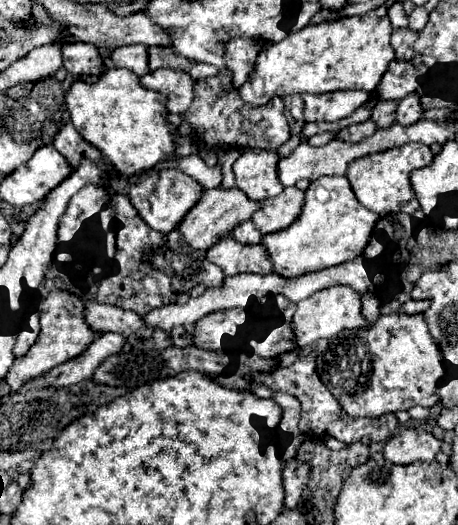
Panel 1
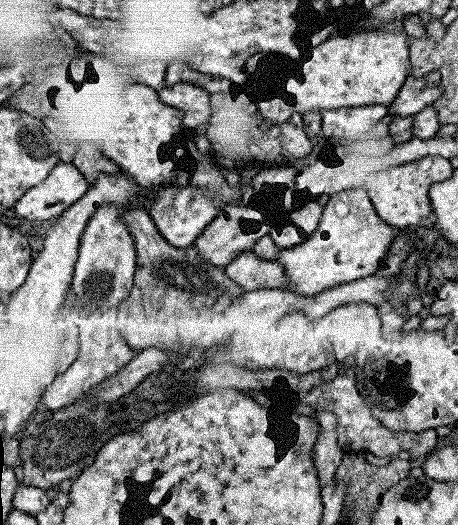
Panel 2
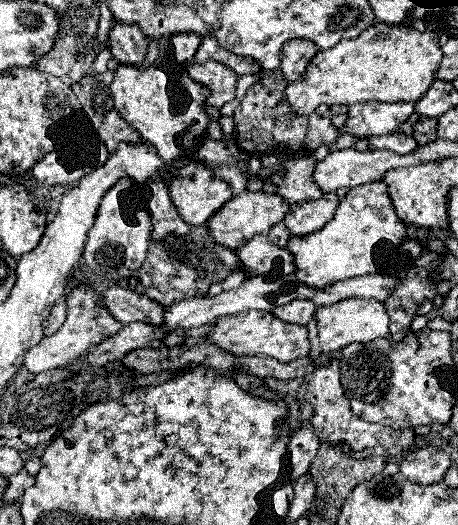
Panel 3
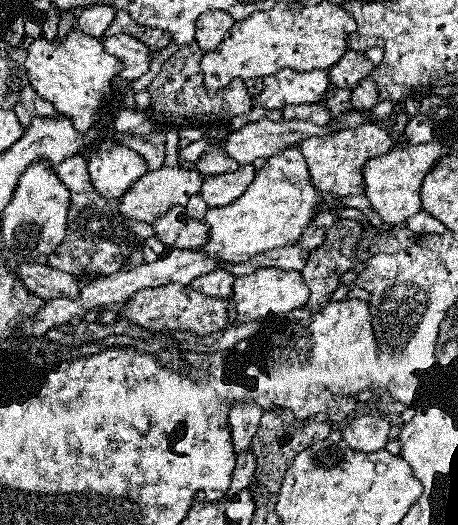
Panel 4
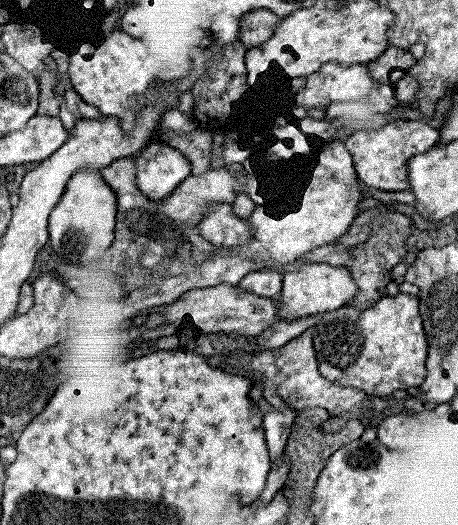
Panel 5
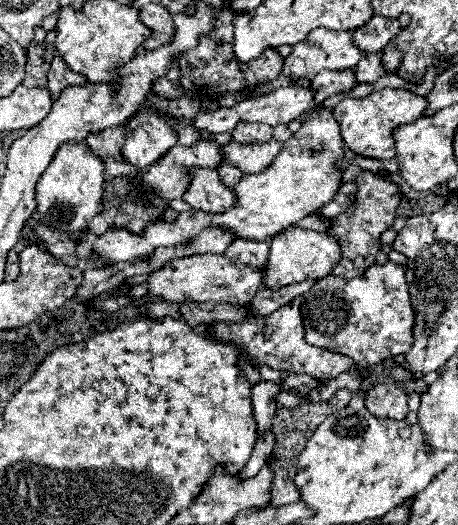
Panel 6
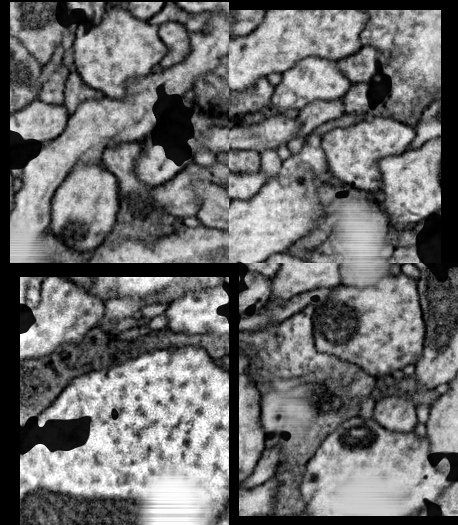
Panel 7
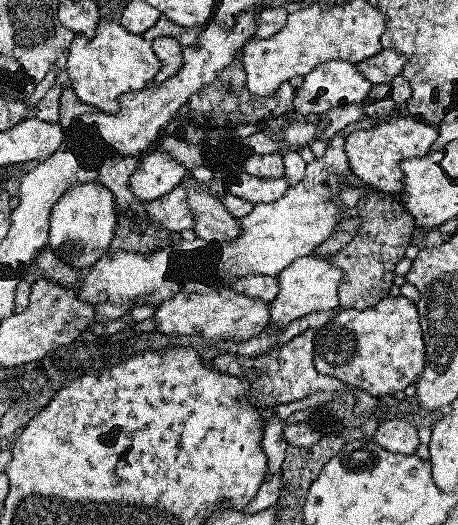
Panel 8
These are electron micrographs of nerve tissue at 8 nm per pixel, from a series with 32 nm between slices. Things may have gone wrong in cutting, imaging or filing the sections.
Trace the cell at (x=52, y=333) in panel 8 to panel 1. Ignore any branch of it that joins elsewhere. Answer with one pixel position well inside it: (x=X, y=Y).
(x=65, y=334)

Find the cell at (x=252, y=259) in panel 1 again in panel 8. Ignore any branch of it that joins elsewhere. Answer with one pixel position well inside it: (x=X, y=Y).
(x=212, y=223)

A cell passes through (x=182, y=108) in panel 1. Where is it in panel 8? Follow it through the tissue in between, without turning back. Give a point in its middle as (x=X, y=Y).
(x=168, y=50)

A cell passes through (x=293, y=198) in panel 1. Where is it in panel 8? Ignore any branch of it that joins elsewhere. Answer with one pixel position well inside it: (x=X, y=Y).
(x=255, y=190)

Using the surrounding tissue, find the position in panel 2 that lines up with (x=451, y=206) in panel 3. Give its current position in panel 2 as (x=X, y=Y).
(x=433, y=203)

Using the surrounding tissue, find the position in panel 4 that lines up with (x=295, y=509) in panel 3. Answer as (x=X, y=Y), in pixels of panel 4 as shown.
(x=238, y=479)

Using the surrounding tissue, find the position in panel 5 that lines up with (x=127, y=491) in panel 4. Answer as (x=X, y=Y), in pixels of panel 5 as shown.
(x=163, y=495)

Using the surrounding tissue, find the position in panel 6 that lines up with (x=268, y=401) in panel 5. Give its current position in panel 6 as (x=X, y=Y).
(x=256, y=369)

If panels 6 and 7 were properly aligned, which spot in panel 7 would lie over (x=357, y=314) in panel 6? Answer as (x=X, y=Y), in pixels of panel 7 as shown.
(x=368, y=324)

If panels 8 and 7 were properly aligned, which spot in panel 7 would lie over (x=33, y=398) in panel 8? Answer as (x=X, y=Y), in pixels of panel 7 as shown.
(x=41, y=394)

